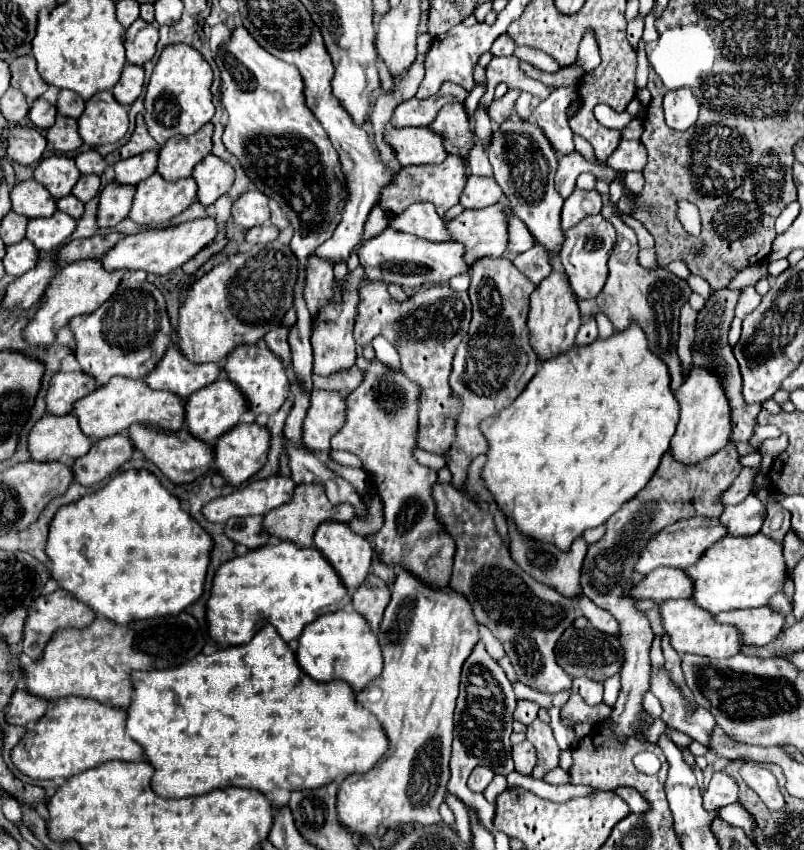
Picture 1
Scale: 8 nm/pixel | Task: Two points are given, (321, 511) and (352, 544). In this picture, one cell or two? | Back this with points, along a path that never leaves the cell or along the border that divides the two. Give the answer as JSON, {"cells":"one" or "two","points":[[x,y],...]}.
{"cells":"two","points":[[313,546],[314,533],[318,530],[318,527],[322,523],[338,522],[343,524],[349,524]]}

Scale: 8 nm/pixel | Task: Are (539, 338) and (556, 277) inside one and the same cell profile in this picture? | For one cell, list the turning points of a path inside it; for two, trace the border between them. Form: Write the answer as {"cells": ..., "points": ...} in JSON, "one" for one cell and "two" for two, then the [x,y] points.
{"cells":"one","points":[[549,308]]}

